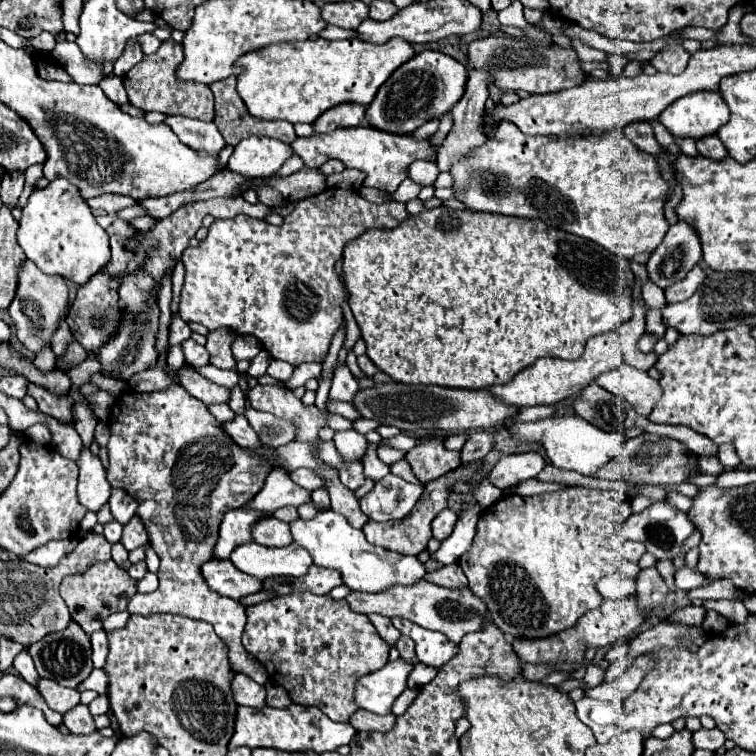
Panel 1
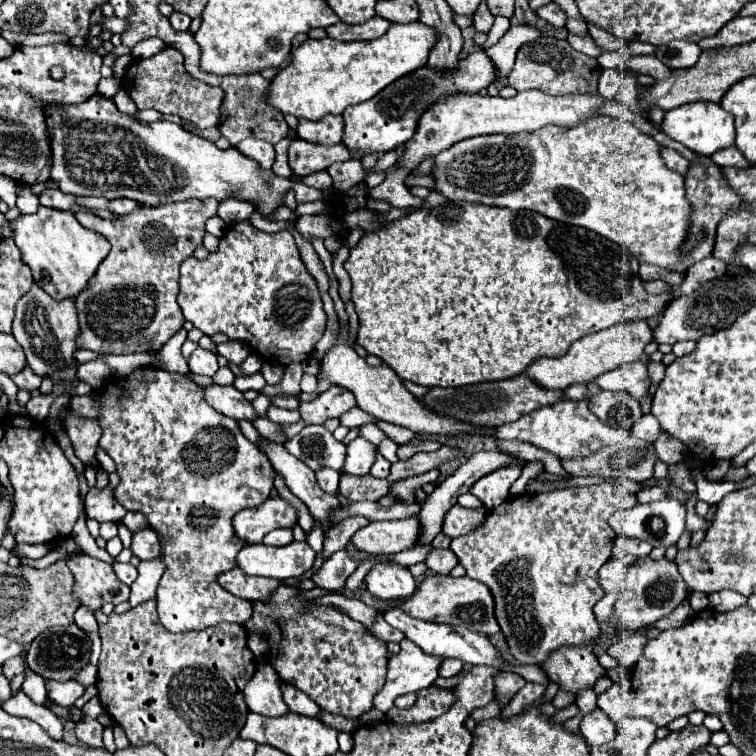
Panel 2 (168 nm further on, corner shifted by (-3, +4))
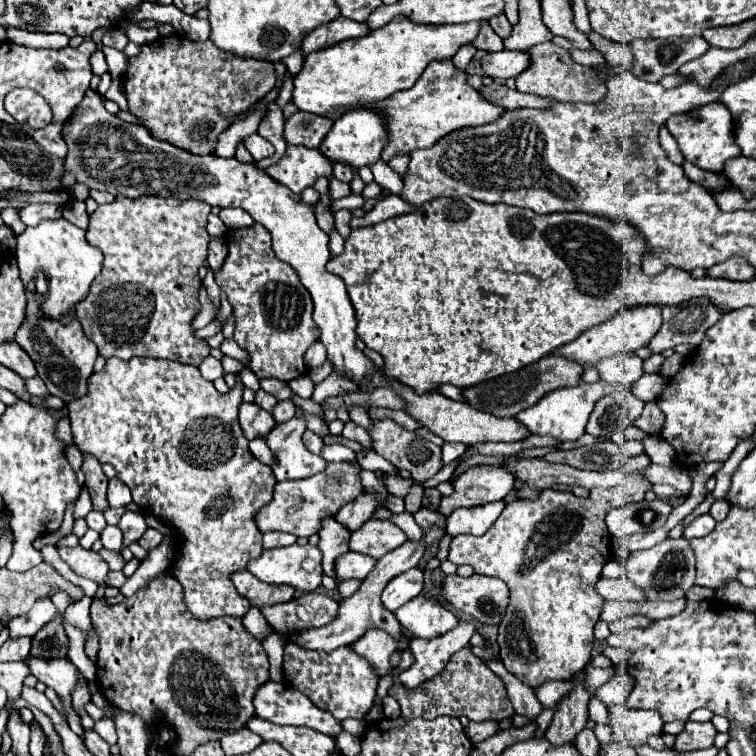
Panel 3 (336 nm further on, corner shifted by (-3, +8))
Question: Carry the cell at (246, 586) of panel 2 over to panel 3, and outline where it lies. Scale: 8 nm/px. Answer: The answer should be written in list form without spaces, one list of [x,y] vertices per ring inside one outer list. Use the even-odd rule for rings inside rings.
[[[239,571],[233,577],[233,583],[237,587],[237,591],[247,597],[251,601],[251,605],[261,607],[261,605],[279,605],[279,603],[287,603],[289,599],[293,599],[295,589],[281,585],[281,587],[271,587],[263,581],[259,581],[255,575],[251,575],[249,571]]]

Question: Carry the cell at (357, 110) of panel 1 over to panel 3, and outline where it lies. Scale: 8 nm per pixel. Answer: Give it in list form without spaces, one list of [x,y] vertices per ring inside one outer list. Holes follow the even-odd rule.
[[[299,111],[285,121],[283,139],[289,145],[303,145],[309,149],[317,149],[331,125],[333,123],[329,123],[329,119],[321,119],[321,115]]]

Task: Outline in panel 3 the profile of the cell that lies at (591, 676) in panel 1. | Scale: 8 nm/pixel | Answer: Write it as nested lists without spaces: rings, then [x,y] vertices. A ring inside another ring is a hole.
[[[543,709],[543,713],[537,717],[537,731],[535,731],[535,737],[537,739],[541,739],[543,735],[545,735],[545,731],[547,731],[547,727],[549,727],[549,723],[551,723],[551,717],[553,717],[553,713],[549,711],[549,709]]]

